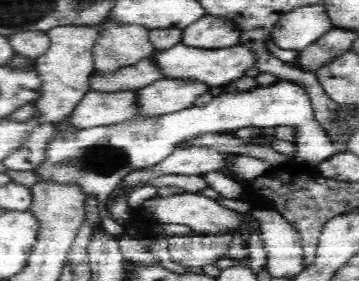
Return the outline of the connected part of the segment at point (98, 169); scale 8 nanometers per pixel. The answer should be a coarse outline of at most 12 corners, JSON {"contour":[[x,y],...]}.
{"contour":[[290,80],[61,136],[37,180],[74,181],[117,237],[108,194],[180,143],[296,127],[295,163],[340,154]]}

